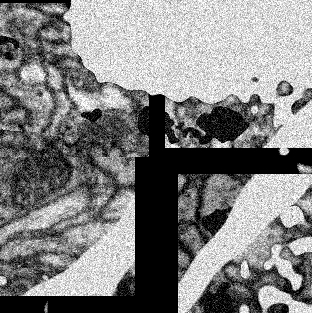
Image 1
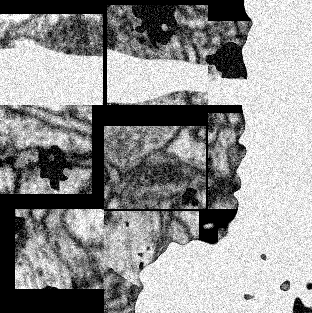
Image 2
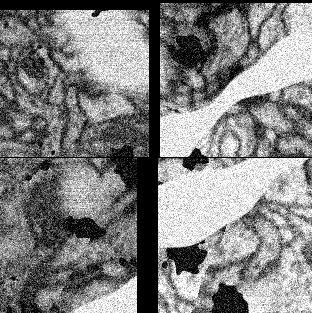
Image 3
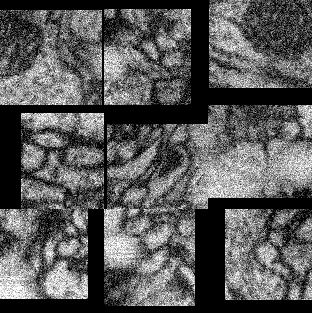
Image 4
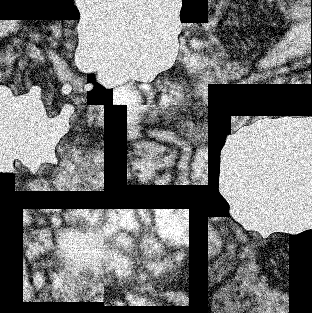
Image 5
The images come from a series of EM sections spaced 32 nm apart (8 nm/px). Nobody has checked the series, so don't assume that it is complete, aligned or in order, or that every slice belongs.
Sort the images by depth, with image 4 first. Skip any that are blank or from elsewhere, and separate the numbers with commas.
4, 5, 2, 3, 1

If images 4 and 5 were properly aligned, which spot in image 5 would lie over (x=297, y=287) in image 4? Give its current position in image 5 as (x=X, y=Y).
(x=35, y=274)

